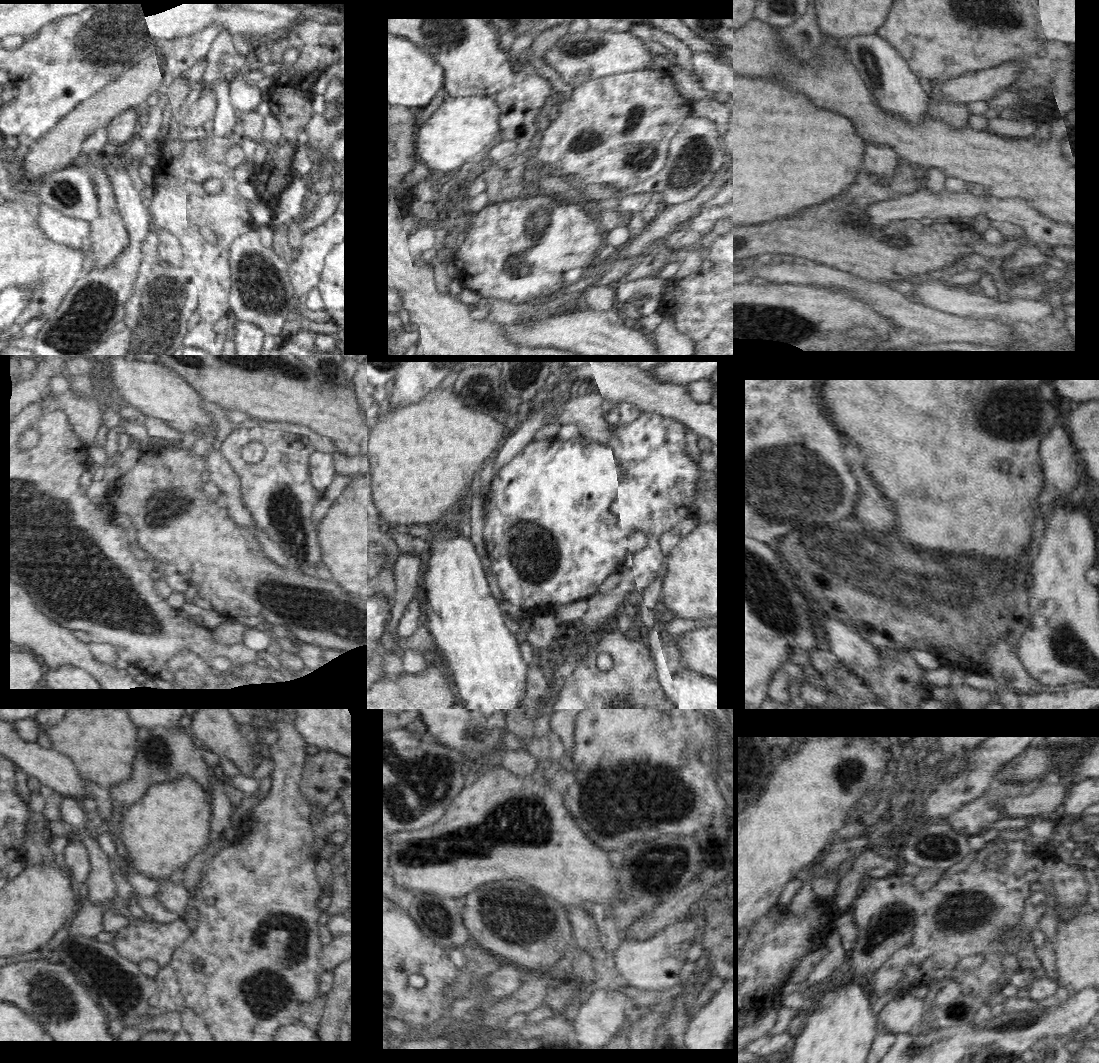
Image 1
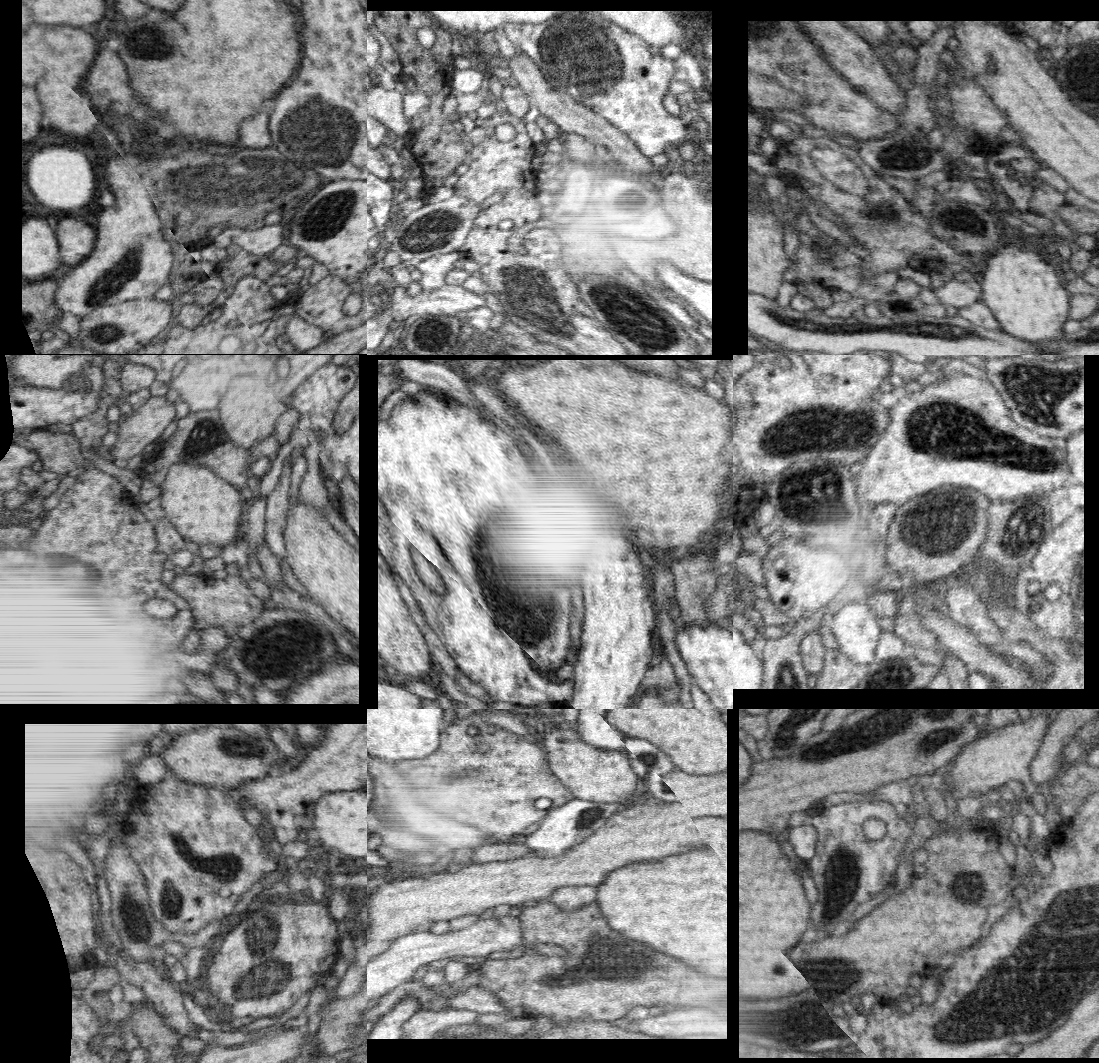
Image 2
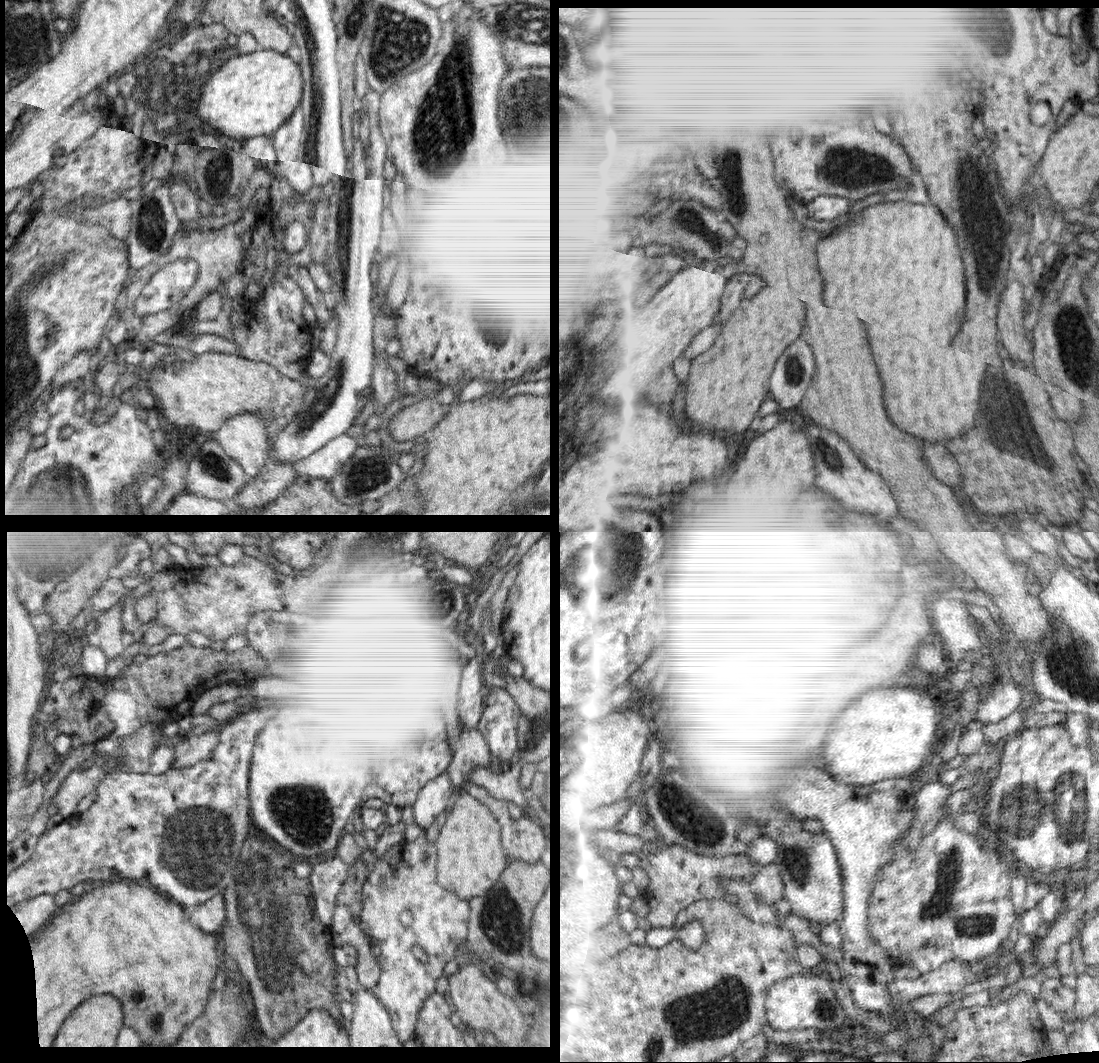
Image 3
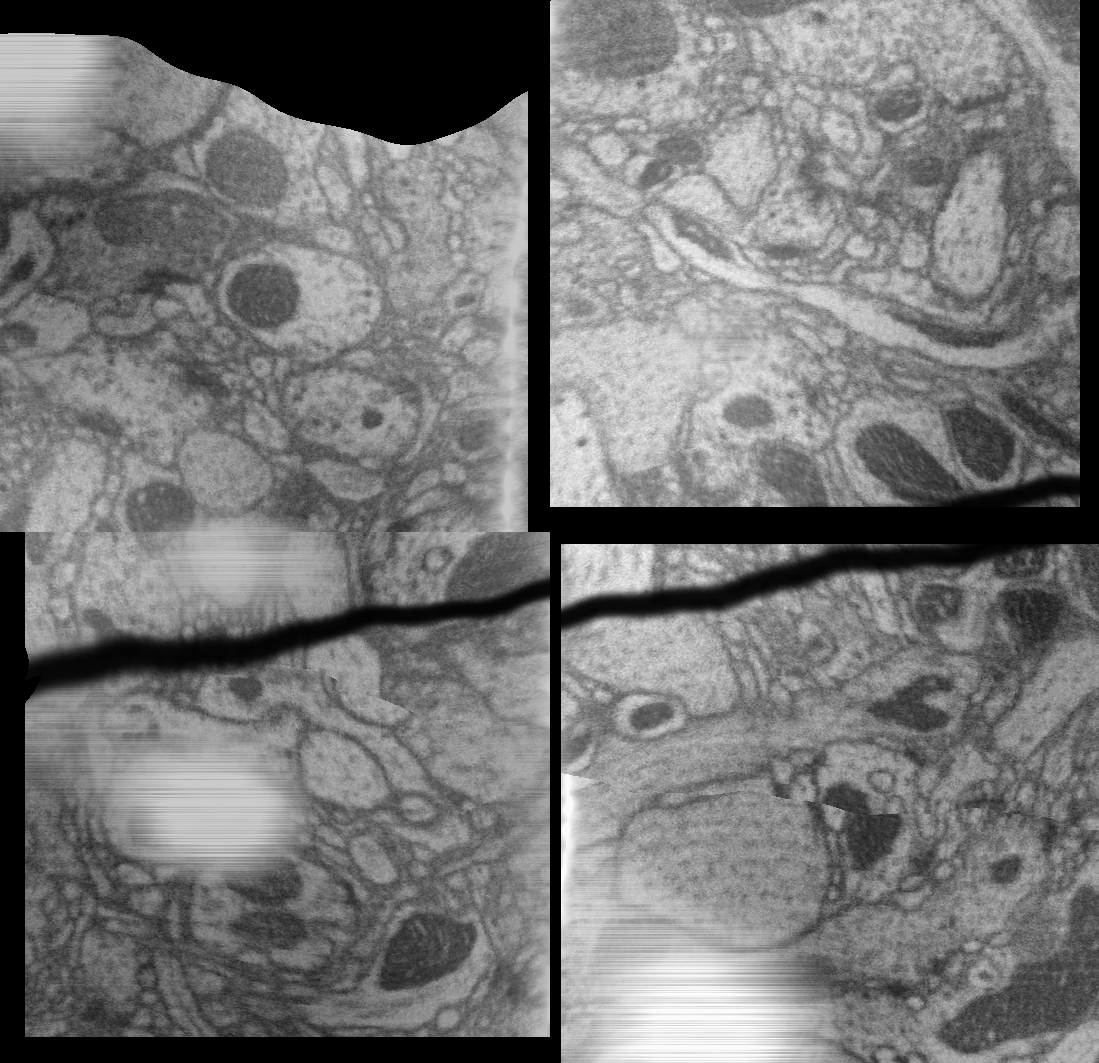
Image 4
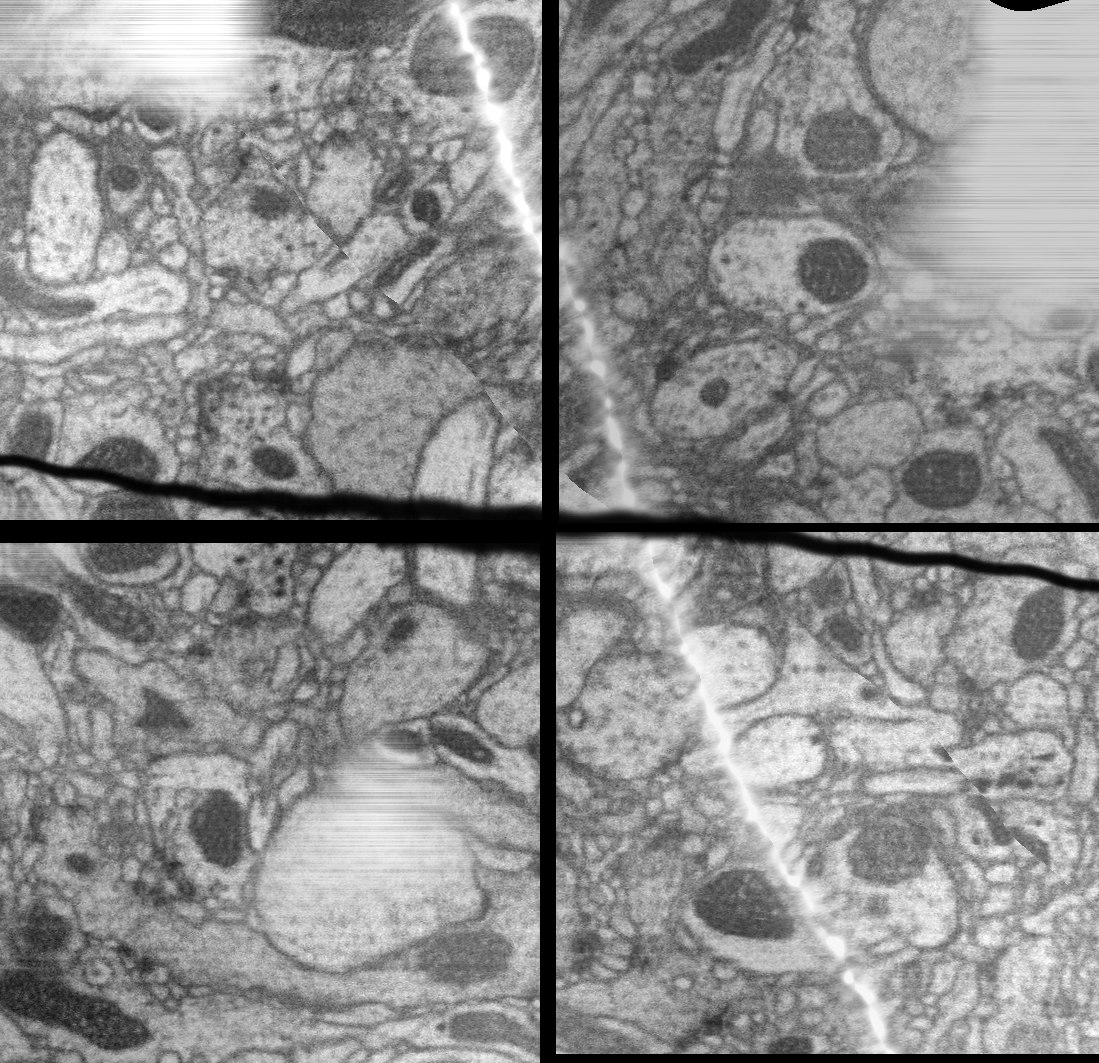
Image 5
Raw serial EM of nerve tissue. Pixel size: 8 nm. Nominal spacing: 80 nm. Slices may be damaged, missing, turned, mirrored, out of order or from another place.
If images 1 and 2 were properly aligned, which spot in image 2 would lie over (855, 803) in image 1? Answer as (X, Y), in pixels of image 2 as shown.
(986, 110)

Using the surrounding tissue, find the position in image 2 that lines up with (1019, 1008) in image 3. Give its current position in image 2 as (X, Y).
(92, 945)

